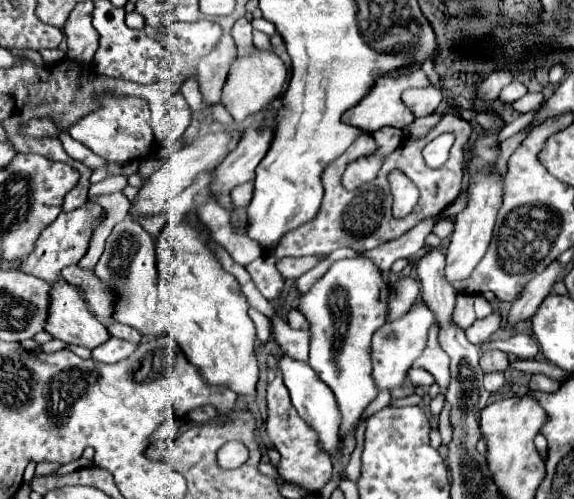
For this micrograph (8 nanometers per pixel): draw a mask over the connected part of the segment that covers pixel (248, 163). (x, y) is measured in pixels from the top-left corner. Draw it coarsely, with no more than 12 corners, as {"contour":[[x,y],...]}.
{"contour":[[271,125],[249,129],[215,167],[209,191],[225,211],[235,185],[255,181],[271,145]]}

